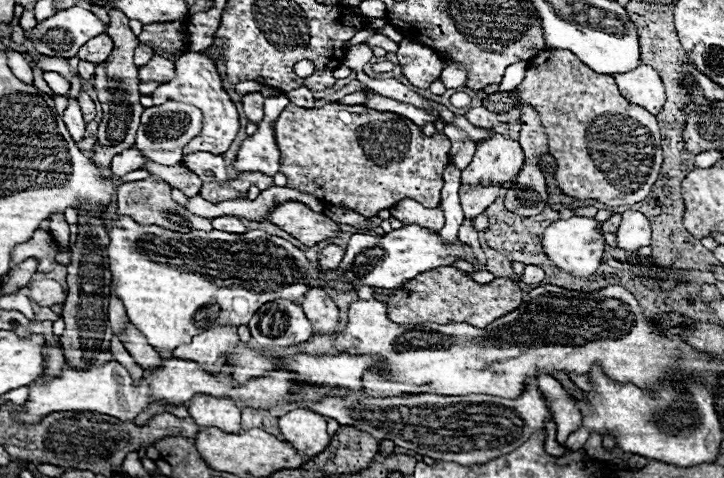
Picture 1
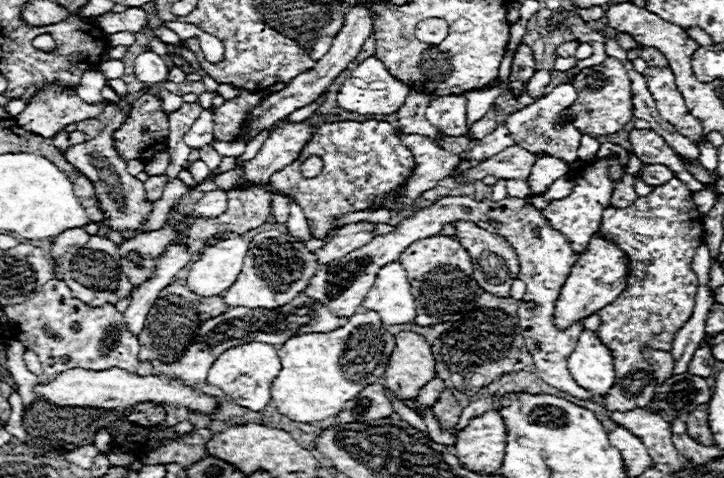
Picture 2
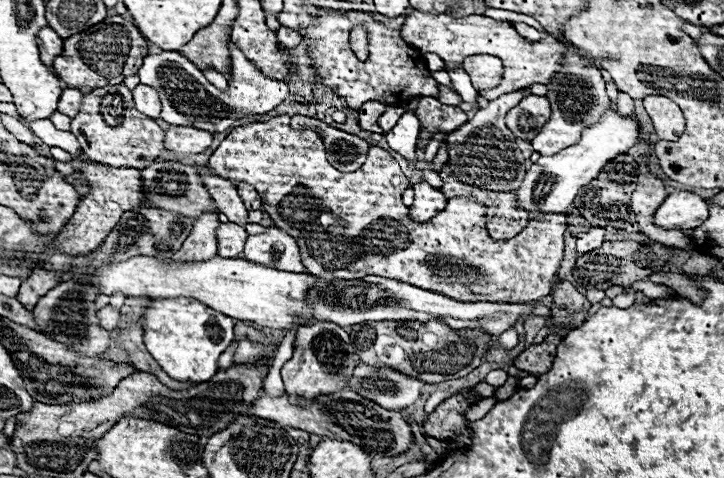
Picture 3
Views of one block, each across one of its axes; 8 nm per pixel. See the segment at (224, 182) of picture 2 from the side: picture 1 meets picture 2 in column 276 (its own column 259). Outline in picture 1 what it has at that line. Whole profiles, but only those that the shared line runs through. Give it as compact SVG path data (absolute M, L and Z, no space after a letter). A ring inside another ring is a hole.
M284 94L276 98L266 98L266 116L258 122L258 130L242 142L234 160L236 172L260 170L262 174L274 176L280 170L280 150L276 146L274 122L288 104L290 100Z

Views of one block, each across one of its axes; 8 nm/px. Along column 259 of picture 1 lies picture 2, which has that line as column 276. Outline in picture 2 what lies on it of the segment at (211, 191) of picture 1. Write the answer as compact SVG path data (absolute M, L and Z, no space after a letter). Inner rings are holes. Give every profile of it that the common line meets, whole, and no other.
M328 122L314 130L312 138L302 148L300 158L284 170L272 174L270 182L274 188L296 198L312 234L316 238L324 238L330 230L332 218L364 210L372 202L378 202L402 184L402 180L414 170L414 164L412 152L402 144L396 130L388 122ZM312 154L324 160L324 170L316 178L304 178L300 174L300 164Z

